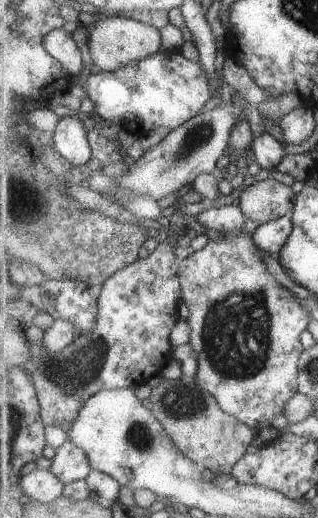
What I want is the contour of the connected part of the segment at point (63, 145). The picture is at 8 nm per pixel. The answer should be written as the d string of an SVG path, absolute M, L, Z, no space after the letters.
M68 117L62 119L54 134L57 149L74 166L86 164L93 157L93 148L89 140L90 124L89 120Z

